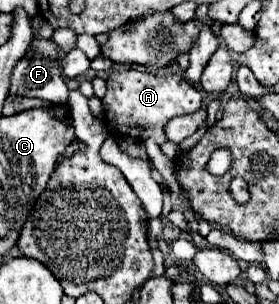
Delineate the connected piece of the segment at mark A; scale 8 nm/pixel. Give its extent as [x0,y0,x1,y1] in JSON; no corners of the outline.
[103,24,219,144]

